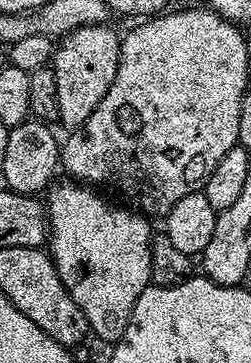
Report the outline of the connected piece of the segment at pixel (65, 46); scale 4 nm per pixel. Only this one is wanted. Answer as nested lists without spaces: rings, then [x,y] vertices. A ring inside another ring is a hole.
[[[103,24],[76,28],[70,34],[65,34],[54,47],[52,69],[56,76],[56,96],[60,100],[58,122],[61,125],[70,126],[66,128],[81,128],[88,120],[88,116],[92,116],[92,112],[96,112],[96,104],[100,104],[100,100],[104,100],[104,92],[108,92],[108,88],[112,88],[112,84],[116,80],[116,68],[122,44],[120,34],[117,34],[112,27],[113,25]]]

